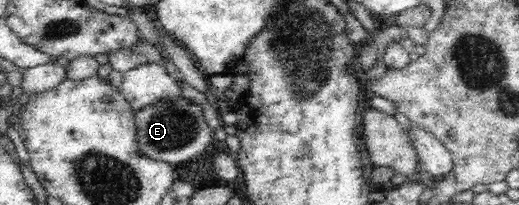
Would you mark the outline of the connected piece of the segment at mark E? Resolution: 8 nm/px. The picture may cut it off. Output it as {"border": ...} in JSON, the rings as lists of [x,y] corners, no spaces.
{"border":[[[185,97],[175,100],[166,98],[133,110],[133,113],[137,154],[170,163],[175,167],[202,154],[213,141],[214,129],[217,127],[217,123],[210,123],[205,119],[203,109],[199,105],[193,104]]]}

